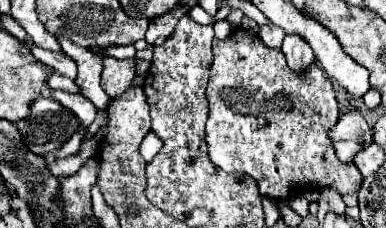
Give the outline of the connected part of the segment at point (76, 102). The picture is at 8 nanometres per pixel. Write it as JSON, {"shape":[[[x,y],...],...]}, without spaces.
{"shape":[[[51,90],[51,97],[67,107],[80,121],[81,131],[86,137],[86,130],[95,120],[97,108],[86,97],[79,93],[69,93],[63,90]]]}

